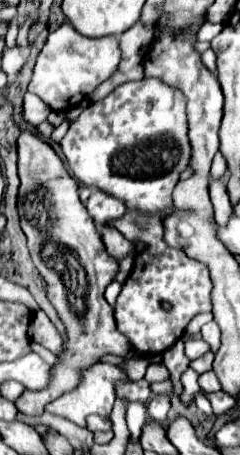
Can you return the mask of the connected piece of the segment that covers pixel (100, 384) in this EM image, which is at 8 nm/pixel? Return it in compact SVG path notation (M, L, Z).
M97 363L83 373L83 381L77 389L73 389L73 393L67 393L59 399L57 413L77 423L79 427L87 427L89 415L109 417L113 401L117 397L115 385L119 381L131 383L127 373L119 365Z

